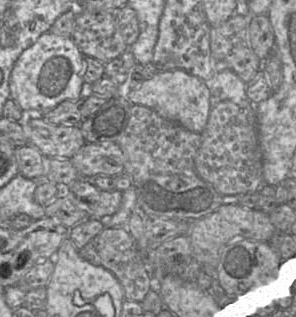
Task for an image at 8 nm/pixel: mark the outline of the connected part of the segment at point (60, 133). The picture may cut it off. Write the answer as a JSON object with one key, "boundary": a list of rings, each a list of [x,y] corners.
{"boundary":[[[24,111],[17,122],[23,128],[28,145],[34,146],[48,158],[70,159],[86,143],[79,126],[56,126],[43,120],[42,115]]]}

